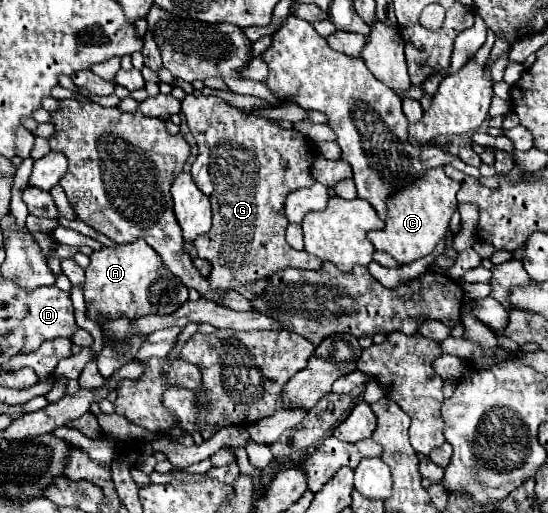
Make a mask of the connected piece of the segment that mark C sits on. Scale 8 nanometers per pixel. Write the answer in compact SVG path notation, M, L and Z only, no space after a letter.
M442 168L426 170L418 182L408 186L406 190L396 192L388 200L388 220L384 230L370 232L368 238L376 250L390 254L398 264L410 264L422 256L428 256L438 242L446 238L448 224L452 214L456 212L458 200L456 192L460 184L444 174Z

